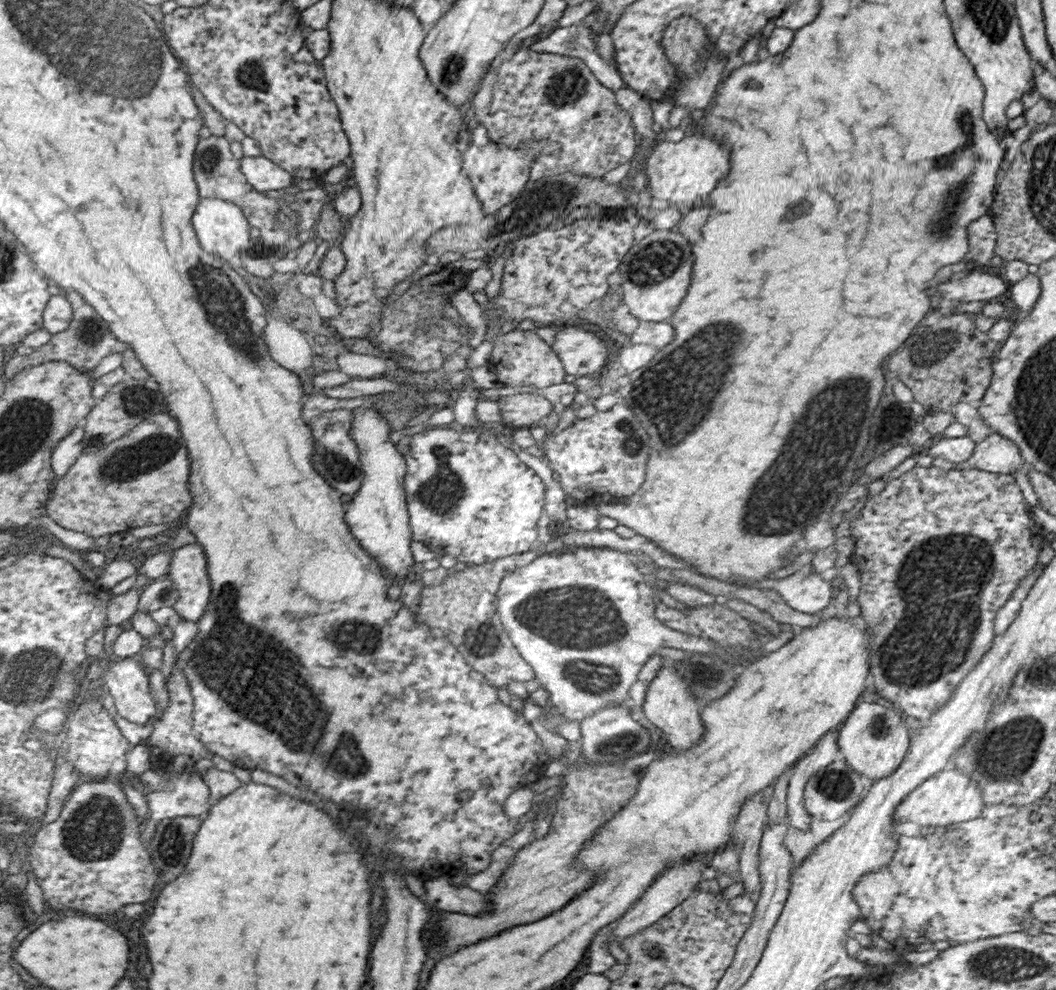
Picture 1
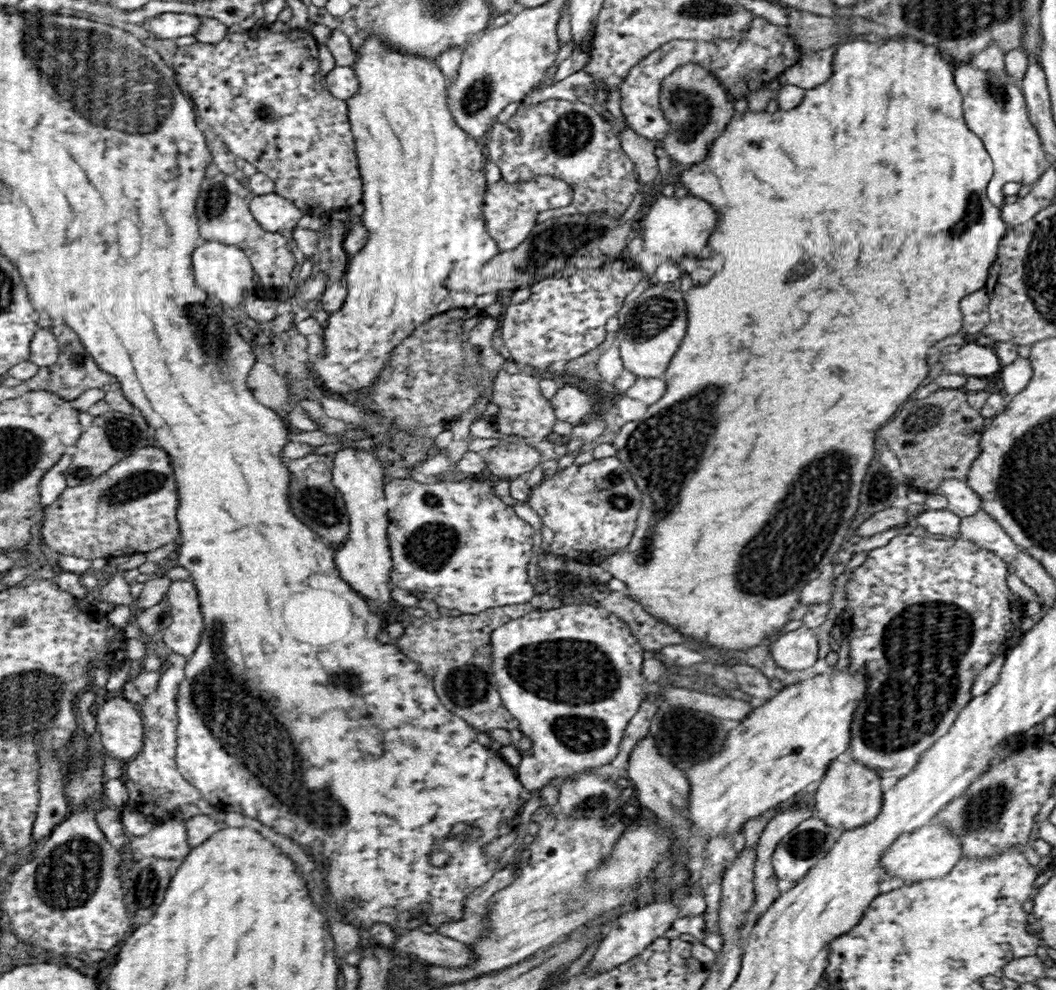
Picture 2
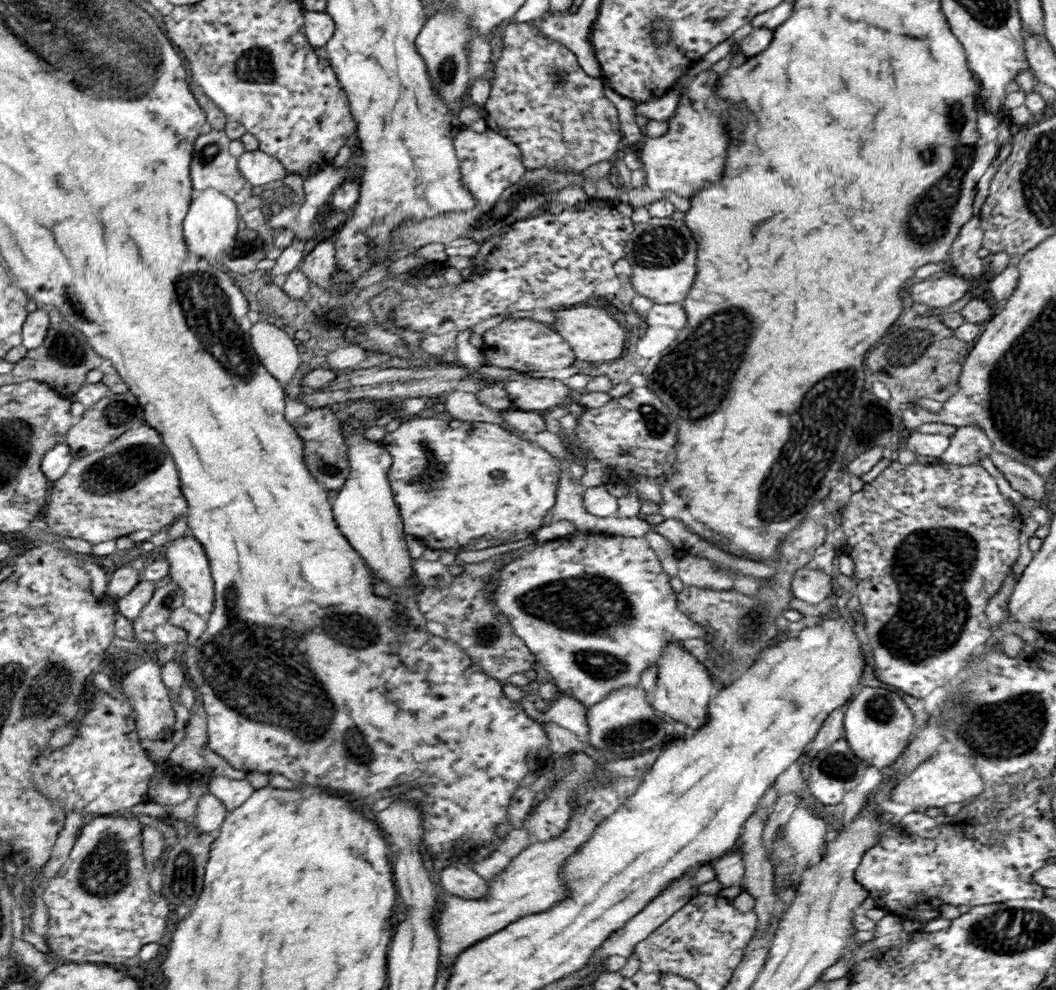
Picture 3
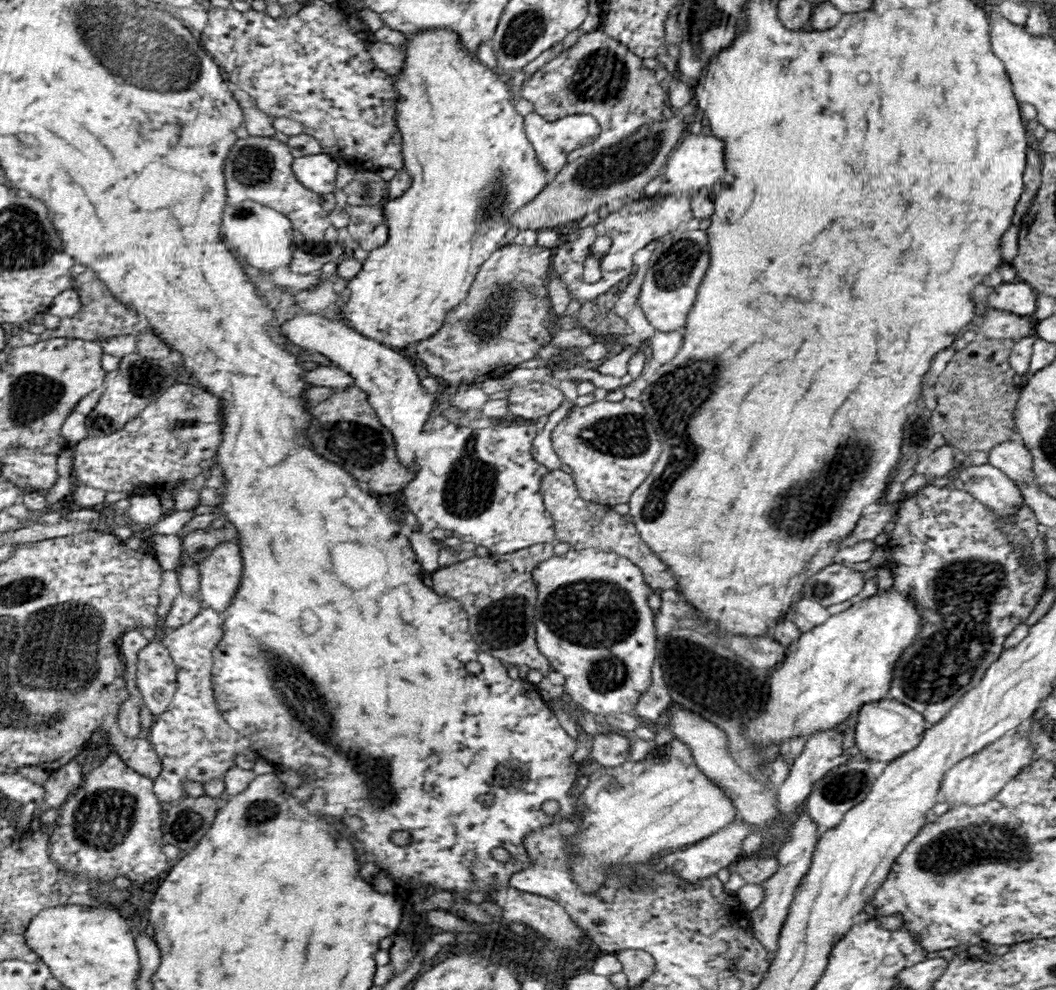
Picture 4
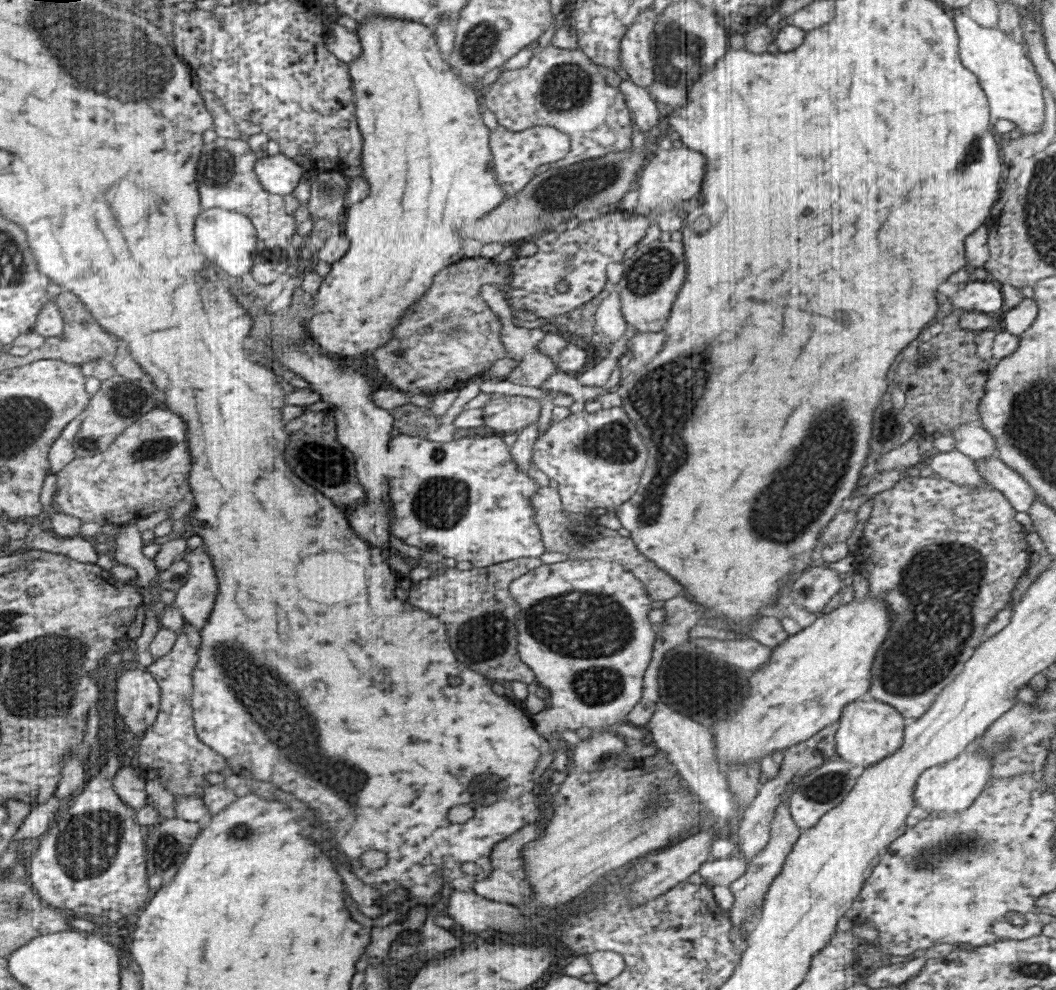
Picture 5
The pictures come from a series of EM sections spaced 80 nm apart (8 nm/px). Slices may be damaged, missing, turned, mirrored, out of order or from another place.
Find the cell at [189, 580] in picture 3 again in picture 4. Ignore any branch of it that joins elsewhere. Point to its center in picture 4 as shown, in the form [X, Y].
[219, 574]

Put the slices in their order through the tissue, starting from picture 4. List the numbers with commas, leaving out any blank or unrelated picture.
4, 5, 2, 1, 3

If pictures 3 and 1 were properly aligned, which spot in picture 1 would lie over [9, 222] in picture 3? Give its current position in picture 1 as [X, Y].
[16, 209]

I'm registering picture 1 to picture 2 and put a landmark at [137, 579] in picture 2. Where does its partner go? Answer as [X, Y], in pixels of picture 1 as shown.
[146, 551]

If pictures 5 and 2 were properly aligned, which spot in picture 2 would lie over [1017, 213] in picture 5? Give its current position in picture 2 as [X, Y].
[1017, 276]

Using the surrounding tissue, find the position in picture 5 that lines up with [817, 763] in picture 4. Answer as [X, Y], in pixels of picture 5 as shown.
[799, 764]

